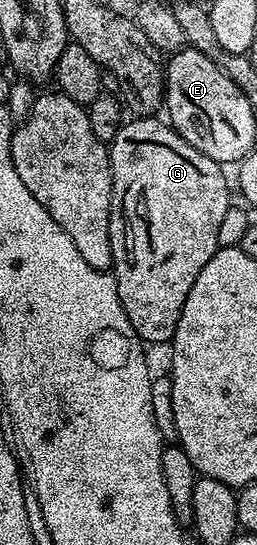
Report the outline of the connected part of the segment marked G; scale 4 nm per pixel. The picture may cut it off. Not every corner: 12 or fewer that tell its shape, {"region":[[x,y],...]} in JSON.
{"region":[[154,116],[108,146],[120,304],[169,343],[232,186]]}

